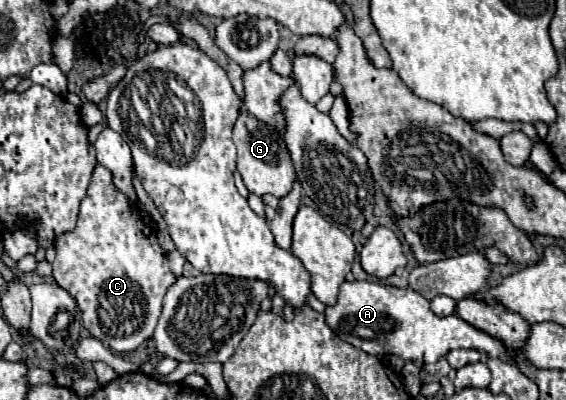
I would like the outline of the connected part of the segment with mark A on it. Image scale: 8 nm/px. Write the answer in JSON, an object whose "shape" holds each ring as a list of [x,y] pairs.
{"shape":[[[344,281],[340,285],[338,301],[324,311],[326,325],[346,343],[366,351],[368,355],[384,357],[398,355],[414,363],[436,363],[452,349],[476,349],[488,357],[498,357],[510,361],[512,353],[506,347],[486,335],[484,331],[474,329],[458,315],[438,317],[430,311],[428,299],[418,295],[414,289],[400,289],[370,281]]]}

